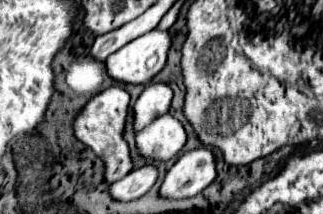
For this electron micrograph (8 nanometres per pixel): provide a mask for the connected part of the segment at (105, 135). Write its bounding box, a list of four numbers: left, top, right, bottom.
[74,85,132,183]

